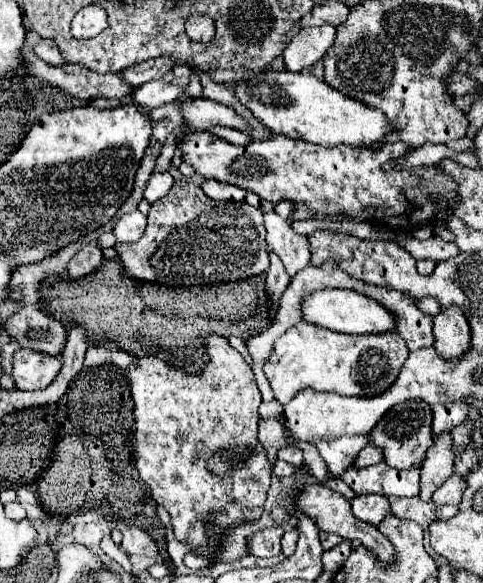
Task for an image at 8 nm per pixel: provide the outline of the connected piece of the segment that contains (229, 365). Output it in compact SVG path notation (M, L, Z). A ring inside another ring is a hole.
M207 336L207 364L199 374L185 374L183 370L167 366L163 360L153 356L135 358L137 366L125 370L131 396L135 400L135 462L145 484L151 488L151 496L159 506L165 506L171 514L171 524L175 528L177 540L187 542L193 550L203 552L203 556L213 558L217 554L217 538L233 524L243 520L255 520L261 516L269 480L271 464L265 456L263 446L257 440L257 408L261 404L261 394L255 384L253 370L245 364L241 354L229 346L221 336ZM255 446L255 454L245 460L243 466L235 468L231 476L219 480L207 472L207 458L219 448L245 448Z

